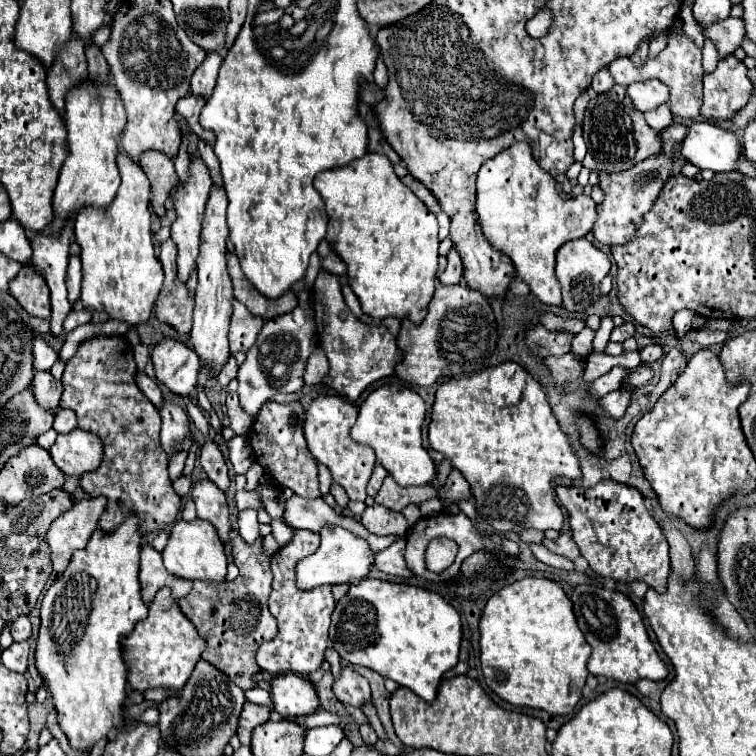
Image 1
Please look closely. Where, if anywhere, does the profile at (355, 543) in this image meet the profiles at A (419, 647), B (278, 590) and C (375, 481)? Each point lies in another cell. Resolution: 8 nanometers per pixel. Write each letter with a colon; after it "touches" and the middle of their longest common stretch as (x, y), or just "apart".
A: touches (358, 579)
B: touches (295, 571)
C: apart

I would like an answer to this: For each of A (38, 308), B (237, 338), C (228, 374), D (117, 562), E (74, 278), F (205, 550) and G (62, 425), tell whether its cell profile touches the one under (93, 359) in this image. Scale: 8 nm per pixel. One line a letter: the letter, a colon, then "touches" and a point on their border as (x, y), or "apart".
A: apart
B: apart
C: apart
D: touches (121, 523)
E: apart
F: touches (173, 523)
G: touches (73, 412)

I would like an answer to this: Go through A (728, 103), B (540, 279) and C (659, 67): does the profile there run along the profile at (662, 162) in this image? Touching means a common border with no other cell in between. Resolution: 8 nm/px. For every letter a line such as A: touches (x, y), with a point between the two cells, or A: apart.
A: apart
B: touches (596, 217)
C: touches (681, 122)

